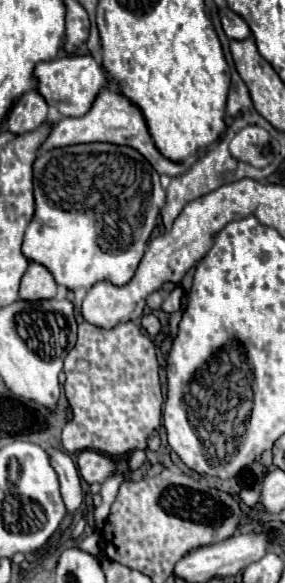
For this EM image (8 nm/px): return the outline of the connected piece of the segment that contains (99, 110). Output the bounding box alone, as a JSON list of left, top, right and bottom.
[41,88,187,178]

